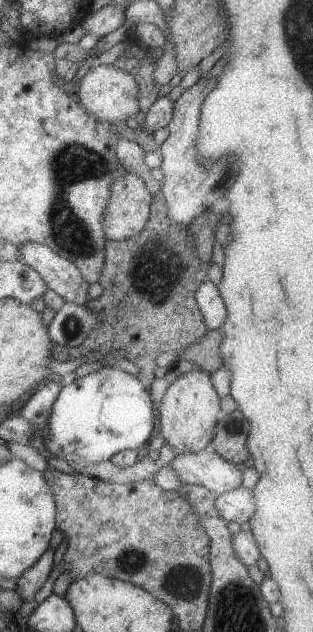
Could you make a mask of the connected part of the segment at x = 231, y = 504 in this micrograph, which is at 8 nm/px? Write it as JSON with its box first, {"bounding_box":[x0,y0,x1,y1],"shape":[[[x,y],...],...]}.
{"bounding_box":[214,486,254,525],"shape":[[[238,486],[233,490],[217,494],[214,507],[225,522],[235,521],[240,525],[248,521],[254,513],[253,493]]]}

